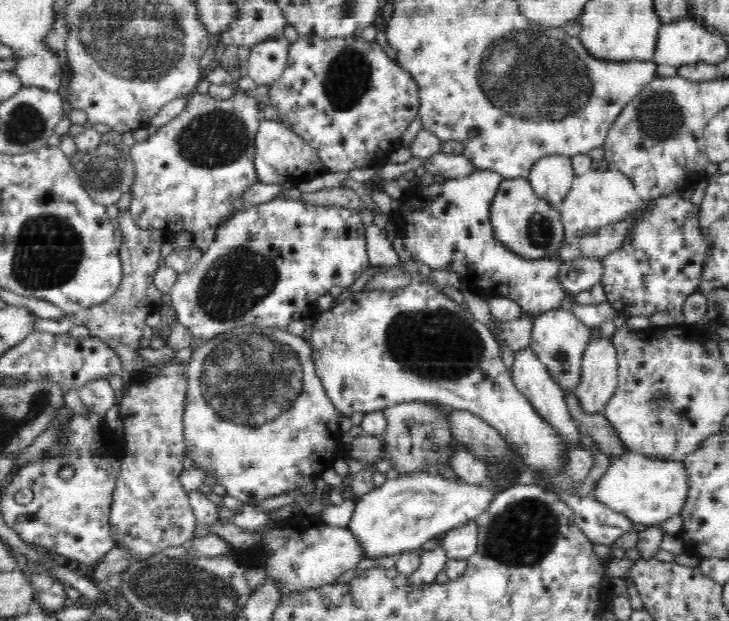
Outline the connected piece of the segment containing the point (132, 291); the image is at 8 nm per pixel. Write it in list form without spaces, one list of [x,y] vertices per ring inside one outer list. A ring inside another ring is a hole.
[[[129,210],[120,211],[117,224],[122,232],[120,247],[120,260],[123,266],[123,276],[120,279],[122,284],[119,284],[112,298],[107,298],[108,302],[104,301],[102,314],[96,314],[94,320],[86,322],[85,326],[90,328],[91,336],[104,341],[108,347],[112,347],[118,353],[122,361],[122,370],[131,369],[131,374],[134,375],[146,366],[146,362],[136,351],[140,347],[139,338],[146,325],[144,321],[150,313],[157,311],[161,306],[162,297],[166,295],[155,287],[153,276],[158,265],[164,263],[165,258],[160,258],[160,247],[168,238],[163,231],[141,229],[134,223]]]

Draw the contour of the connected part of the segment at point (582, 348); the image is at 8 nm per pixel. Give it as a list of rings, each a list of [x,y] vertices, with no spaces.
[[[562,307],[538,313],[533,318],[531,341],[528,348],[532,349],[542,361],[552,380],[560,385],[564,397],[578,389],[582,374],[583,354],[586,353],[592,337],[591,328],[586,326],[571,310],[568,311]]]

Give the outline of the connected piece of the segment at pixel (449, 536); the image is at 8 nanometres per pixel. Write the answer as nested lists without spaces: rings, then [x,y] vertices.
[[[468,521],[460,527],[450,529],[439,539],[439,546],[446,551],[448,559],[468,560],[478,550],[478,527],[475,521]]]

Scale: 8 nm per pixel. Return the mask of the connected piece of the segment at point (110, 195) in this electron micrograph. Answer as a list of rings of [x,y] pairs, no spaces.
[[[110,129],[101,135],[99,145],[96,148],[83,152],[80,160],[73,162],[82,186],[88,191],[94,202],[104,205],[116,204],[120,196],[131,190],[133,185],[133,162],[127,152],[116,149],[111,142],[113,130]]]

